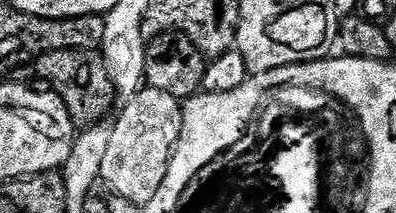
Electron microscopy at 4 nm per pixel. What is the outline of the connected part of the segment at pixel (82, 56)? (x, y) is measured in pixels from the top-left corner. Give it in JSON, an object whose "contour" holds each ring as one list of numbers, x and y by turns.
{"contour":[[93,49,52,51,37,57,32,63,33,69,35,75,40,80,47,81,50,84,47,86,66,104,75,126,89,127,107,120,106,116,109,115,114,101,116,102,116,94,101,52]]}

